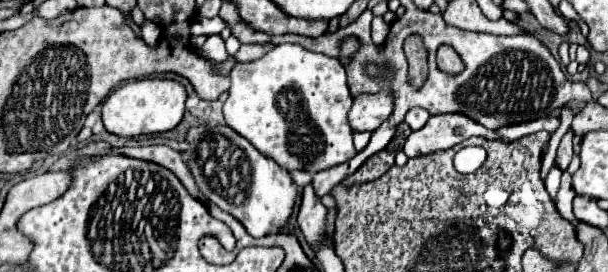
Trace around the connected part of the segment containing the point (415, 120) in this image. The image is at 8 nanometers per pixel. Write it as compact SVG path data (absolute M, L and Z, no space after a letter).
M411 108L407 112L407 116L405 116L405 122L411 126L411 130L419 130L419 128L423 128L427 124L429 116L431 114L427 110L423 110L423 108Z

